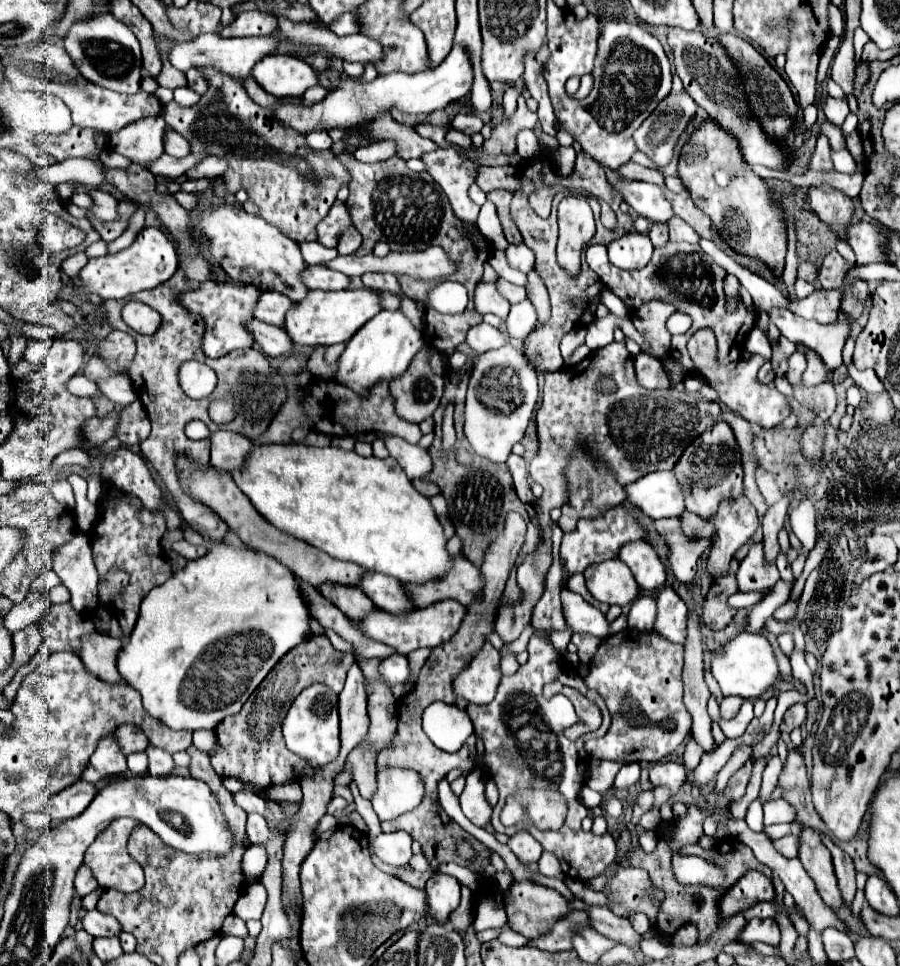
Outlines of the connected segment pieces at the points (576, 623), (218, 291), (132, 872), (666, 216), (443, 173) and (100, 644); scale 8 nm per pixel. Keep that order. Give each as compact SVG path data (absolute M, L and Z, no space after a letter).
M563 589L561 603L563 603L565 619L573 627L575 633L591 633L599 639L605 639L609 635L611 623L605 617L605 613L601 613L597 607L593 607L589 603L585 603L581 595Z
M205 281L205 283L201 283L201 287L197 287L193 291L185 291L183 295L177 297L181 307L203 317L205 333L201 339L201 349L207 357L223 357L233 349L253 345L253 339L245 331L243 323L253 317L253 305L255 305L259 293L261 293L259 287L251 287L251 285L239 285L233 281L229 281L229 283Z
M121 817L121 819L115 819L115 823L109 823L107 829L103 829L97 839L87 847L85 851L85 861L83 865L87 865L95 879L99 881L99 885L103 889L119 889L119 891L125 891L125 893L133 893L133 891L139 891L143 887L143 869L139 867L139 863L127 853L127 839L129 839L129 833L133 831L133 827L137 825L135 819L129 819L129 817Z
M617 179L613 183L613 191L629 207L633 207L641 217L645 217L653 223L667 223L673 217L671 203L663 197L663 193L657 185L629 181L629 179Z
M437 149L433 153L423 155L421 159L427 165L429 175L443 187L453 207L453 213L465 223L477 221L479 205L469 199L467 189L475 181L479 165L471 163L453 149Z
M95 631L95 633L83 637L79 657L93 675L99 675L99 679L111 681L111 683L115 683L115 681L123 683L123 679L119 677L117 667L115 667L115 657L117 657L121 645L123 645L121 639Z

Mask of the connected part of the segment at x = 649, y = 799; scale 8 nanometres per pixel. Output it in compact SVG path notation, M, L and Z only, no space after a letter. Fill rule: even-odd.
M641 791L639 797L637 797L637 803L635 803L635 807L633 807L633 823L635 823L643 813L651 811L653 803L655 803L653 791Z

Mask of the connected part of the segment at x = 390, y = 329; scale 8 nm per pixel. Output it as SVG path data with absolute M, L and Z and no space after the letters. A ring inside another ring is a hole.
M383 309L373 319L369 319L363 329L359 329L347 343L347 349L339 359L339 371L335 379L339 383L345 383L359 395L367 395L367 391L375 383L401 375L409 367L411 359L423 349L423 345L425 343L421 331L403 315L403 311Z

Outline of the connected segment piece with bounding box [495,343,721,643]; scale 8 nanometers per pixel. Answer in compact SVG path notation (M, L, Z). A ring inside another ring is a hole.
M611 343L597 351L591 351L579 365L563 367L559 371L545 373L543 403L537 409L537 433L539 453L531 459L529 475L543 487L543 495L535 509L541 525L541 539L535 555L525 559L517 569L517 583L525 593L523 603L515 607L501 607L495 619L495 631L505 643L515 641L521 631L531 623L531 611L537 599L543 595L543 579L551 565L551 529L549 511L567 503L567 477L565 469L571 463L571 451L583 451L585 455L607 465L617 483L627 485L639 477L673 469L685 447L703 431L719 421L719 403L707 401L697 393L687 393L677 387L661 391L647 391L635 379L633 355L625 349L625 343ZM599 375L609 375L617 383L615 395L593 395L593 383Z

